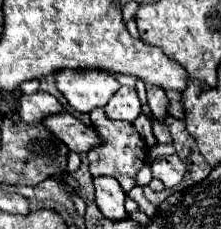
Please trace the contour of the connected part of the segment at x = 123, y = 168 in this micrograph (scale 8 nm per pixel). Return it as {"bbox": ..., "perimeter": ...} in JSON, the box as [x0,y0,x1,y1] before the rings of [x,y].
{"bbox":[89,109,147,193],"perimeter":[[[93,109],[89,113],[91,117],[91,125],[97,133],[97,137],[101,139],[101,145],[103,147],[95,147],[89,151],[89,167],[91,167],[91,175],[97,177],[97,175],[111,175],[119,181],[121,189],[125,193],[131,191],[131,187],[135,185],[135,175],[137,171],[147,163],[147,147],[145,147],[145,141],[143,137],[137,133],[137,129],[133,127],[133,123],[129,121],[111,121],[105,117],[103,109]]]}

